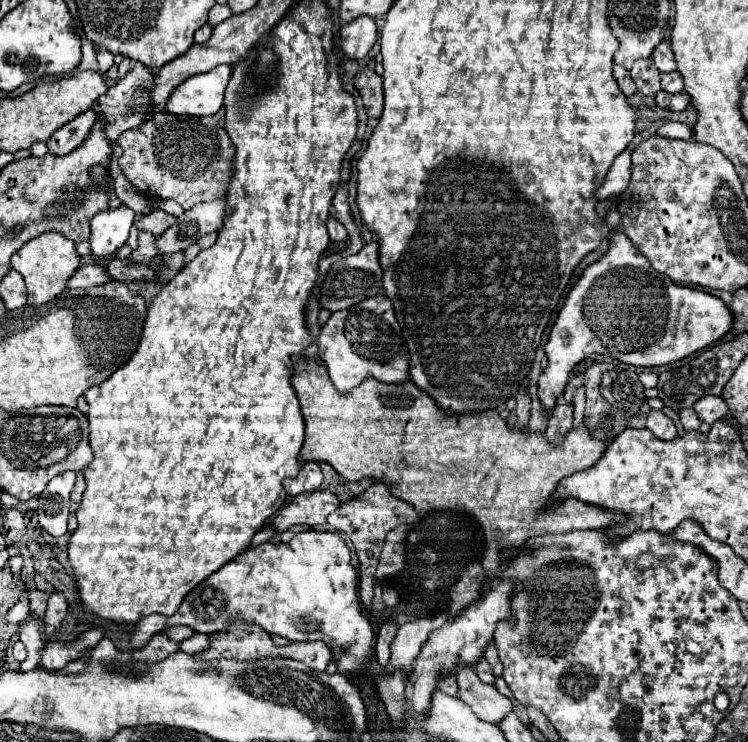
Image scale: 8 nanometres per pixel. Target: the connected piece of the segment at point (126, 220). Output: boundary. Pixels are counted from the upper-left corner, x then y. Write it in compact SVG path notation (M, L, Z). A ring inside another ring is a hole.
M128 205L106 209L90 221L90 249L94 257L114 255L128 239L134 223L134 211Z

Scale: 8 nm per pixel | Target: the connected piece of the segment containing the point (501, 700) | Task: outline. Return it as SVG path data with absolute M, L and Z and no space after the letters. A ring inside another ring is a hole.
M456 665L458 681L458 699L462 699L482 721L498 723L512 711L512 701L500 695L494 685L486 685L474 673L470 665Z

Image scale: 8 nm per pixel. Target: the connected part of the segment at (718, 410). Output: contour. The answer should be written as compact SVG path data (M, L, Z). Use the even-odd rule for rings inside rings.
M704 395L702 399L698 399L698 403L694 403L694 411L698 413L698 417L706 423L714 423L716 419L722 419L722 417L728 417L732 419L726 403L722 397L714 397L714 395Z

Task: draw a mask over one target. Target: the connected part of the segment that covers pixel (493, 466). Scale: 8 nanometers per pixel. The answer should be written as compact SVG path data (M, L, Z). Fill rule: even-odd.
M308 357L294 359L294 369L296 373L292 385L302 405L306 423L304 447L298 455L300 461L326 461L348 481L360 481L364 477L382 481L388 485L394 497L412 503L418 513L430 509L456 509L470 513L484 529L486 551L482 569L486 575L496 575L502 569L504 551L510 553L512 549L518 549L528 537L544 533L570 533L576 529L606 529L628 521L628 515L620 511L588 505L576 497L552 501L558 483L576 471L590 469L604 455L608 443L612 441L596 439L586 423L572 427L560 445L552 445L542 431L508 427L498 409L486 409L478 413L446 413L412 381L388 385L370 377L350 393L338 393L320 363Z

